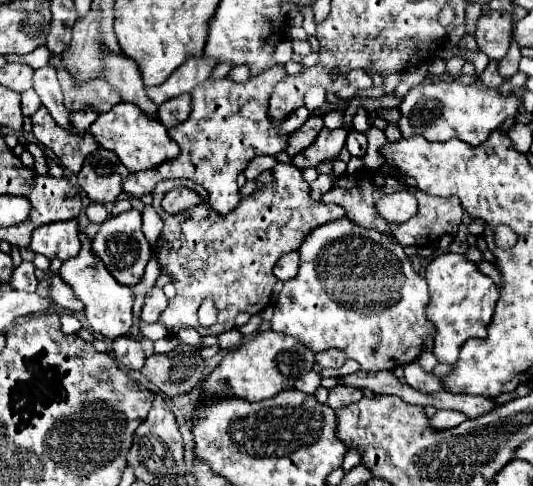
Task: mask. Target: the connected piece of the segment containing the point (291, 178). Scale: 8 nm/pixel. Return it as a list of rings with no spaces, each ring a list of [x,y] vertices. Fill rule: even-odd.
[[[279,162],[273,172],[275,182],[269,186],[259,186],[253,194],[243,198],[231,216],[215,216],[215,212],[207,206],[195,206],[181,214],[167,214],[163,212],[161,200],[171,188],[187,186],[195,192],[203,190],[191,180],[165,180],[155,186],[153,208],[165,222],[157,242],[159,260],[163,270],[173,276],[173,284],[177,288],[177,296],[159,318],[169,334],[177,334],[181,328],[195,328],[201,336],[219,336],[235,326],[237,314],[247,312],[255,316],[263,312],[271,300],[273,284],[277,282],[273,266],[279,256],[297,250],[303,240],[319,228],[319,224],[347,216],[341,206],[313,202],[309,196],[309,184],[303,180],[301,170],[295,164]],[[205,298],[211,298],[219,312],[217,324],[209,328],[203,328],[197,322],[197,308]]]

